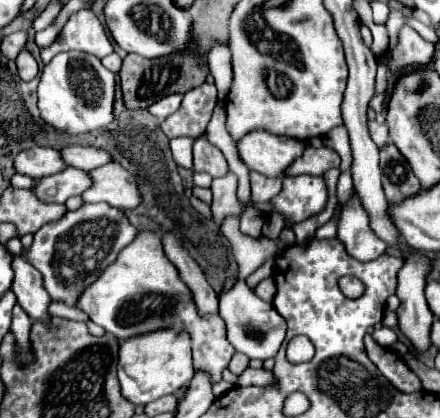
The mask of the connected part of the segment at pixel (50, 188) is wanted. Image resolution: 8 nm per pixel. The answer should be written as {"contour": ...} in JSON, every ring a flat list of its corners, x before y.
{"contour":[[66,168,64,172,52,174,48,178,40,178,34,192,42,202,66,202,72,196,80,196,84,190,92,186,92,178,88,172,78,168]]}

